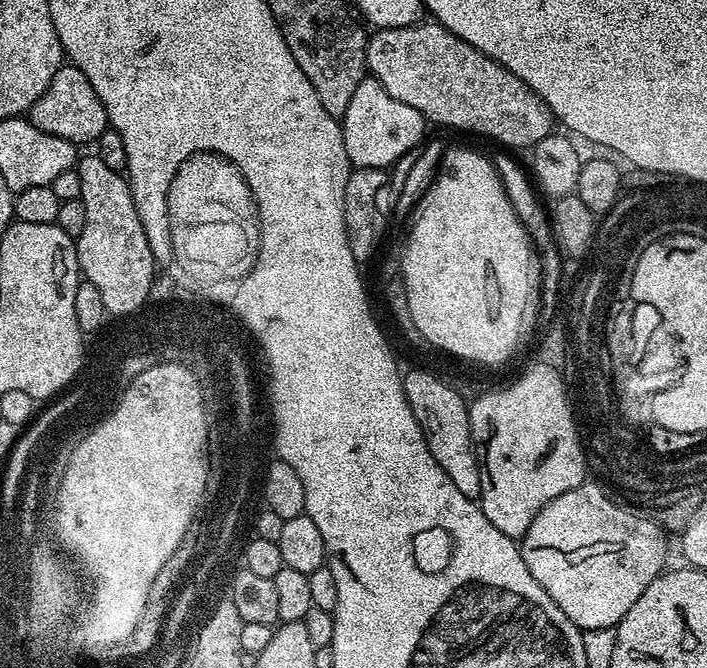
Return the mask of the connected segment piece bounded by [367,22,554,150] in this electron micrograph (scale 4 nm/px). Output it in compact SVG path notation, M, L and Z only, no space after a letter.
M421 22L373 31L368 38L367 71L386 86L390 98L414 106L425 121L489 136L505 149L528 150L553 135L554 117L541 96L506 66L474 50L441 24Z

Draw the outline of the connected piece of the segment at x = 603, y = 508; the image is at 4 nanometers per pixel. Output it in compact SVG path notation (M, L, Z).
M585 482L554 498L537 514L534 522L530 522L530 530L526 530L519 541L520 557L526 562L526 570L530 570L538 586L554 598L558 610L581 630L619 624L626 610L642 598L642 590L665 571L664 555L668 552L668 544L664 541L666 532L655 519L647 520L636 512L627 512L603 492L605 489L599 483L596 484Z

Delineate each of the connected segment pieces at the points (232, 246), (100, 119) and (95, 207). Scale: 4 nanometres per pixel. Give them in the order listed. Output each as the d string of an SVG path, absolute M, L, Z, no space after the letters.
M194 152L189 154L182 162L182 166L178 166L178 170L174 174L174 182L170 182L170 190L168 191L168 229L172 239L172 254L175 263L183 268L185 272L204 276L236 276L250 272L252 267L256 265L256 255L260 253L260 216L256 213L256 200L252 196L250 186L244 175L240 173L240 165L230 163L218 152Z
M71 62L61 64L58 74L54 74L51 86L30 109L30 119L34 126L38 126L38 130L46 130L46 134L66 138L77 146L95 145L100 135L110 128L102 98L98 98L94 86L90 86L90 78L86 78L86 74L82 74L82 70L75 68Z
M96 154L81 155L78 160L78 171L82 182L79 199L82 206L86 206L86 227L80 236L75 237L80 275L83 279L94 282L103 304L108 304L109 310L128 312L136 308L136 304L140 304L140 300L143 300L142 292L149 290L157 279L158 262L146 242L146 230L142 230L142 222L138 222L138 210L134 210L134 198L130 194L127 179L121 173L110 170L110 166L106 166L106 162L102 162Z

